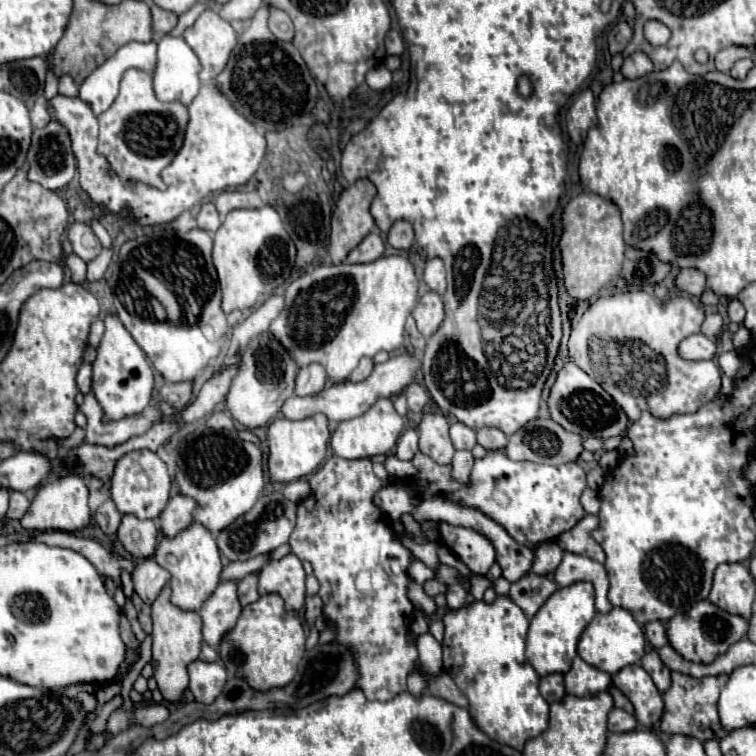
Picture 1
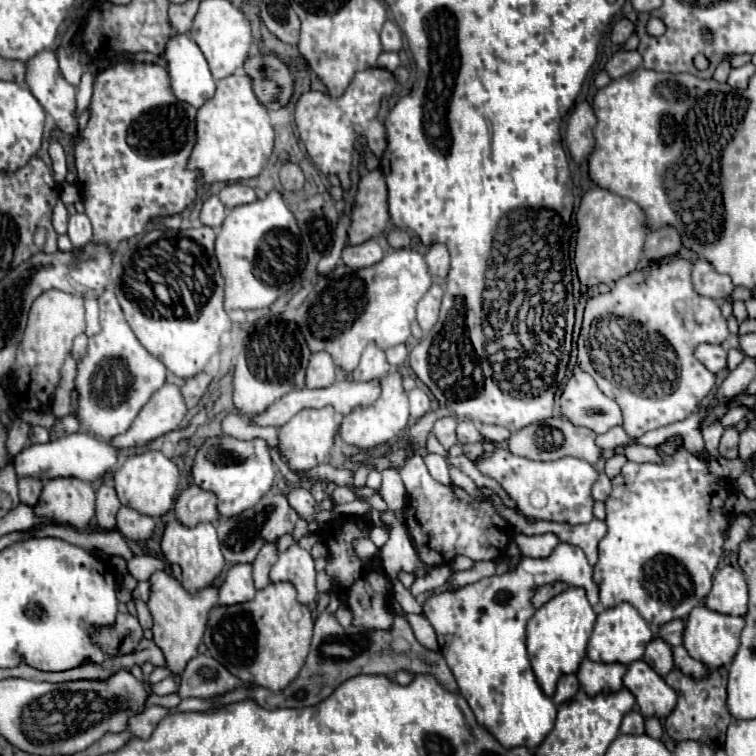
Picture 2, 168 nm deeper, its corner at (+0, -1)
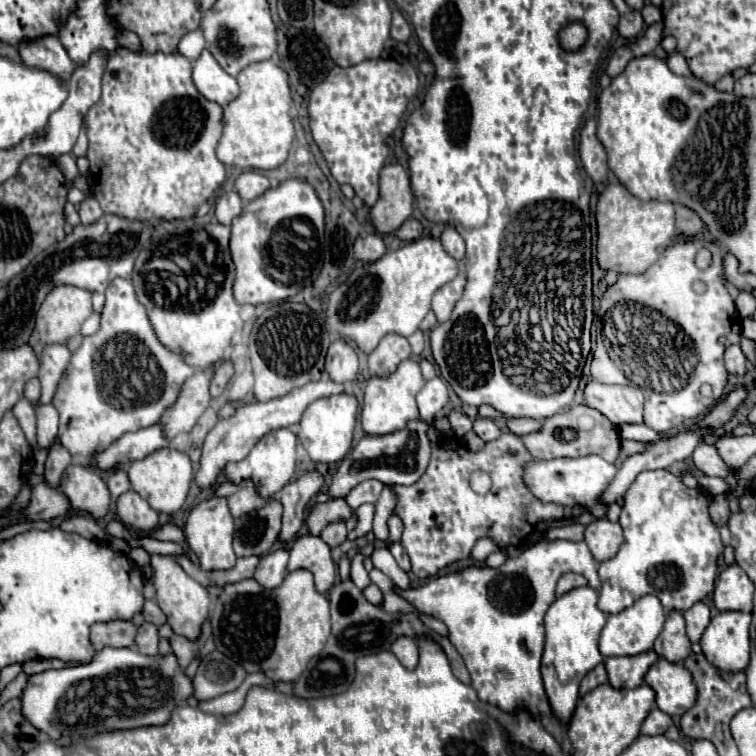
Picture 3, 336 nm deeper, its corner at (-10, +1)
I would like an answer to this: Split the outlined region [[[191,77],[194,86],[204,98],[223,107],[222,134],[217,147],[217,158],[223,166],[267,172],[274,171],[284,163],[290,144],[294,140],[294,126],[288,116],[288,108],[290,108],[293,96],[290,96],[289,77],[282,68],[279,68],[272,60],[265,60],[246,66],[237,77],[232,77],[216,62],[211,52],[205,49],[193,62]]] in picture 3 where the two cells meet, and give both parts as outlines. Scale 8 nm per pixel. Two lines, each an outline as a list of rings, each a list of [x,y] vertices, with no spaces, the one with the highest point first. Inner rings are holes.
[[[207,49],[193,62],[191,77],[200,94],[221,107],[226,107],[238,96],[236,77],[227,74]]]
[[[272,60],[255,62],[238,73],[238,96],[223,107],[222,134],[217,147],[217,158],[223,166],[267,172],[279,168],[287,159],[294,140],[294,126],[288,116],[293,99],[288,78]]]

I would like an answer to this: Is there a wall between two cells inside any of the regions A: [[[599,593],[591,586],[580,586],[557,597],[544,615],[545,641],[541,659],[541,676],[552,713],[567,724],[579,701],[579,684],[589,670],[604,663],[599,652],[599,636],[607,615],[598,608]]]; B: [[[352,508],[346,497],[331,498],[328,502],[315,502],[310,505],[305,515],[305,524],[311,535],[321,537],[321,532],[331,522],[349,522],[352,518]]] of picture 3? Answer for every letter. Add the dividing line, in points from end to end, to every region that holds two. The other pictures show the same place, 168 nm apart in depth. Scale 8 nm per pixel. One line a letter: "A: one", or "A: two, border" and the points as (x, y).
A: one
B: one

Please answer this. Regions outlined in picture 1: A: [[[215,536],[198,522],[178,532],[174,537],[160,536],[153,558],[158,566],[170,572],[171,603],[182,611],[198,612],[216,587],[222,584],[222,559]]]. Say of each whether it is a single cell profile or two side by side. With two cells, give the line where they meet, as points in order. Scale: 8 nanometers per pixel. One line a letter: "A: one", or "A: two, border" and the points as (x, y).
A: one

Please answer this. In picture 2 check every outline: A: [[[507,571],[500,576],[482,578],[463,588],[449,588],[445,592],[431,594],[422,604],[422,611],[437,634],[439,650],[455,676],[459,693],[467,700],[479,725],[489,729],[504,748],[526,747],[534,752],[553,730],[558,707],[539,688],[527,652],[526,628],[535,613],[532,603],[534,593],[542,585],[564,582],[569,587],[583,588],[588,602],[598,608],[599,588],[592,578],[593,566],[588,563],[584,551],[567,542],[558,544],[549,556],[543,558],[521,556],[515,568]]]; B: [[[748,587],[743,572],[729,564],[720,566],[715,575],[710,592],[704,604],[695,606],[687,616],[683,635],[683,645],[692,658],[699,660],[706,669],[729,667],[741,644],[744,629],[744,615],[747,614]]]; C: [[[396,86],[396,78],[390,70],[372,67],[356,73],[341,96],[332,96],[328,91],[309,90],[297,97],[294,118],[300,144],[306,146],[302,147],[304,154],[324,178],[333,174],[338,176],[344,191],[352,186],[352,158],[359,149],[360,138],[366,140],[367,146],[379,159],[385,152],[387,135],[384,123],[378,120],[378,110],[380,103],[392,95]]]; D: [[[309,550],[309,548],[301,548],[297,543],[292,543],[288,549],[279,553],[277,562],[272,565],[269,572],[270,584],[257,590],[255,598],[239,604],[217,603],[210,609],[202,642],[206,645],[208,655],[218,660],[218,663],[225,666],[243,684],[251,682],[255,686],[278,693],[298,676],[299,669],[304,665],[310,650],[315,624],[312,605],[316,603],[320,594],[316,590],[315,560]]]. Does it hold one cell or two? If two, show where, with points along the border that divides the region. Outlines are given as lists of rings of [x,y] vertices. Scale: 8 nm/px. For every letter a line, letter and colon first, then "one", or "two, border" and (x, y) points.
A: one
B: two, border (704, 603), (709, 609), (742, 617)
C: one
D: two, border (270, 581), (287, 580), (295, 589), (296, 598), (302, 603), (311, 606)

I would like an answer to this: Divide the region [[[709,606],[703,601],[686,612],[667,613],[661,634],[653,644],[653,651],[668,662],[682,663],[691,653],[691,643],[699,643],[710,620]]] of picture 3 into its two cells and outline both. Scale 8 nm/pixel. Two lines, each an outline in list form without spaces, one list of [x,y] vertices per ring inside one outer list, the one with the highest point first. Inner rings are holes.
[[[703,601],[696,603],[691,610],[683,612],[686,635],[688,635],[691,643],[699,643],[702,633],[704,633],[711,620],[710,613],[709,606]]]
[[[667,613],[661,634],[653,644],[653,651],[668,662],[682,663],[691,653],[691,642],[686,635],[683,613]]]

